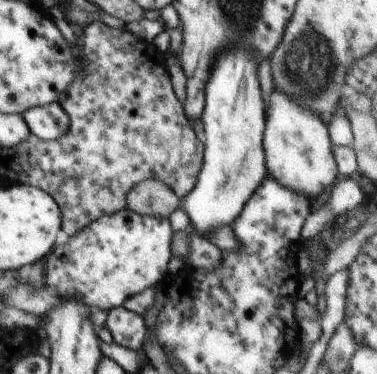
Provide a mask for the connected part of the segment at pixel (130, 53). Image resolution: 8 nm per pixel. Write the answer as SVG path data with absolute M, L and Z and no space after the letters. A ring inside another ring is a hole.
M102 21L92 22L86 26L76 37L75 44L71 45L72 54L76 59L76 74L72 84L68 84L68 88L64 88L64 92L60 93L57 103L66 111L70 124L68 132L62 134L60 138L54 140L46 140L42 142L40 138L36 138L36 144L32 146L34 136L28 136L24 142L20 142L20 170L28 176L28 184L38 186L44 192L47 192L58 204L62 212L62 230L68 236L74 236L79 230L86 228L91 222L102 218L104 215L111 215L120 212L120 209L127 208L127 194L132 190L133 186L140 182L150 179L156 179L167 184L181 199L188 196L198 180L198 175L203 163L204 144L203 141L196 136L194 130L190 126L189 120L184 112L179 97L176 96L175 88L172 84L172 76L168 74L167 60L162 52L155 47L152 42L140 40L135 34L127 31L125 28L115 29L109 27Z

